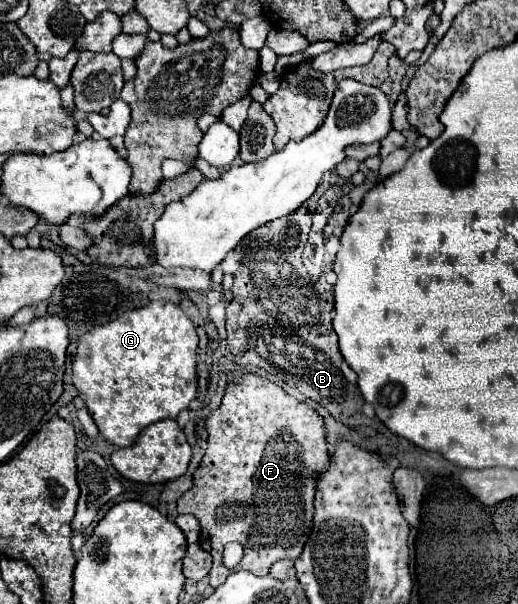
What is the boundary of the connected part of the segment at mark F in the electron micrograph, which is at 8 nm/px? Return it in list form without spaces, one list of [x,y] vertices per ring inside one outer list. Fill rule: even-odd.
[[[243,375],[227,385],[221,407],[207,417],[207,433],[207,451],[193,475],[193,487],[179,497],[177,511],[195,515],[201,525],[199,545],[213,557],[209,585],[219,587],[227,575],[239,569],[267,575],[275,561],[295,561],[313,525],[315,475],[323,473],[329,463],[323,419],[309,405],[289,397],[275,383],[257,375]],[[231,541],[241,543],[245,549],[245,557],[235,569],[223,565],[223,547]]]

